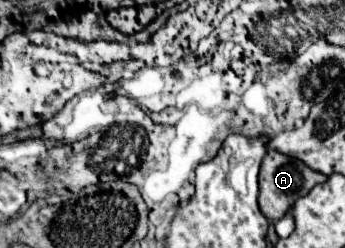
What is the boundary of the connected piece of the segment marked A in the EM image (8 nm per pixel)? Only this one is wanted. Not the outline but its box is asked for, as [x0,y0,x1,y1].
[260,151,328,221]

